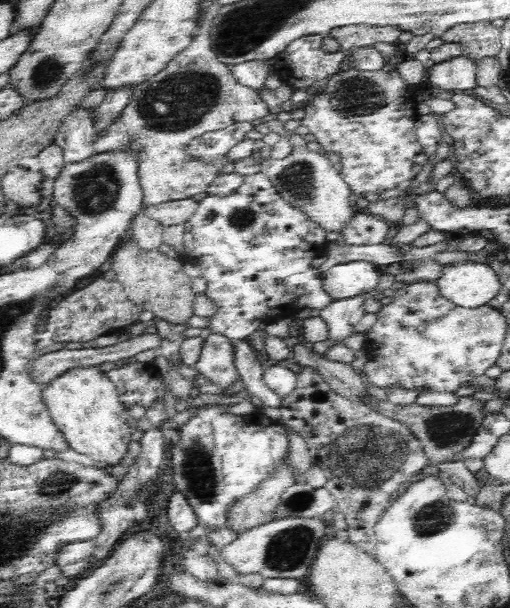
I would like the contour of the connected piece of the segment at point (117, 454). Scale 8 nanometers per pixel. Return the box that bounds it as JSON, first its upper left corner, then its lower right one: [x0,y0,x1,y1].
[42,365,132,467]

